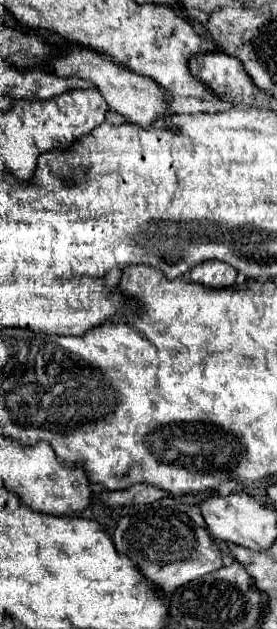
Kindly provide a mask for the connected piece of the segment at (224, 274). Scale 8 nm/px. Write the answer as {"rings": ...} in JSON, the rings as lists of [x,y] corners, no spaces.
{"rings":[[[203,262],[189,272],[191,282],[213,286],[213,288],[235,286],[235,278],[237,278],[237,270],[227,266],[225,262]]]}

